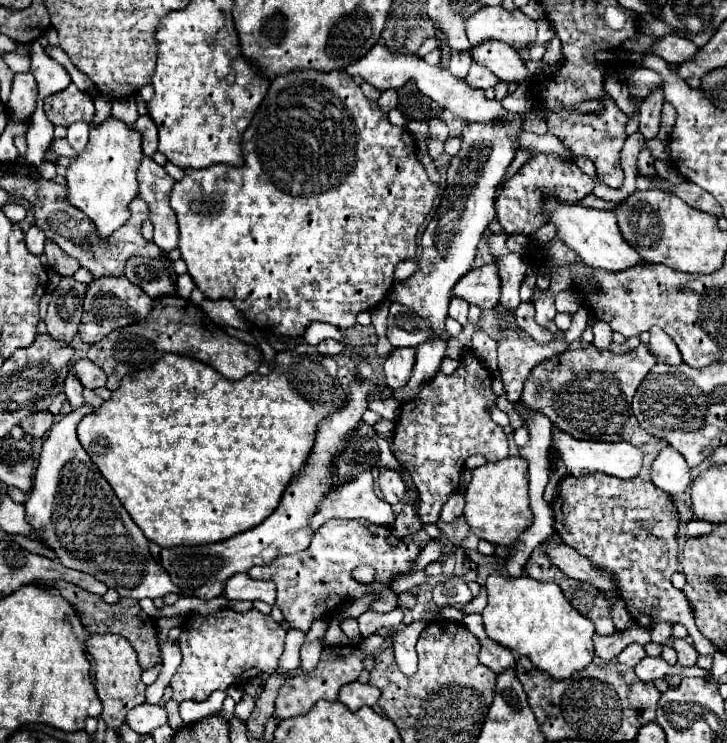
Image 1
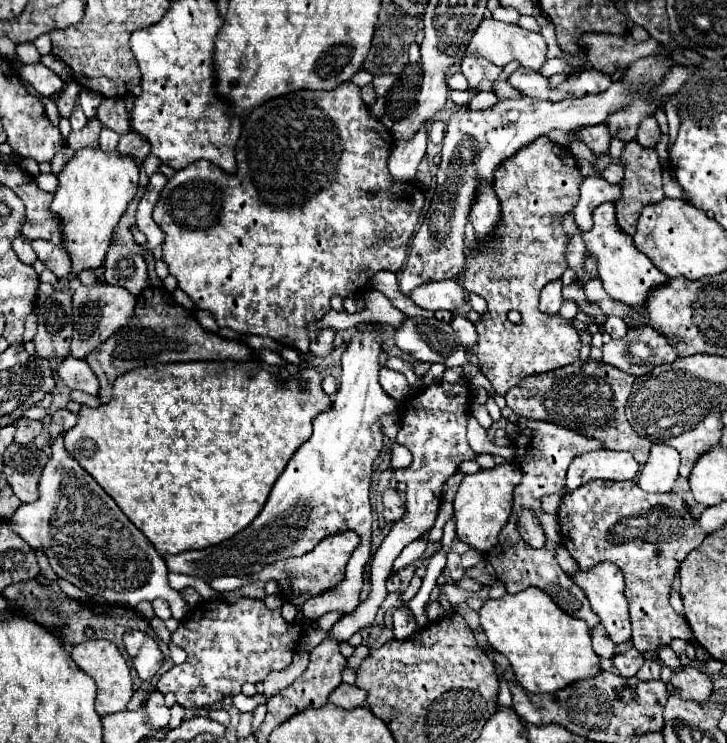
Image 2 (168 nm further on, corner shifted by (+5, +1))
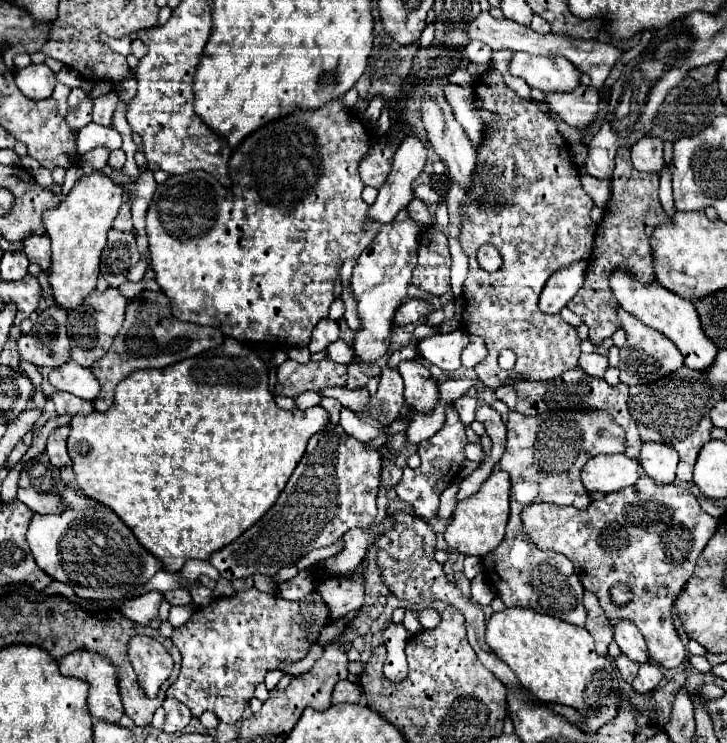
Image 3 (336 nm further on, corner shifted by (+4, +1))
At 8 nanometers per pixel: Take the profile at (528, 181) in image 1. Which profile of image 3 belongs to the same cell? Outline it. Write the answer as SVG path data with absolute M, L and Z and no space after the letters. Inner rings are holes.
M486 70L482 76L478 76L474 82L474 92L480 100L480 110L492 112L494 120L484 126L484 136L480 148L476 150L474 192L470 190L462 202L464 212L458 240L469 260L468 274L462 286L462 326L468 330L468 334L484 338L488 358L474 370L484 386L496 390L502 380L516 374L524 374L528 380L552 380L578 366L580 340L576 330L560 316L544 314L538 308L538 296L546 278L550 278L554 270L568 266L568 262L590 258L594 246L594 222L590 220L590 210L594 204L580 186L580 174L570 158L570 144L556 130L556 122L550 120L536 102L524 100L512 92L504 84L504 78L498 70ZM482 244L494 244L500 250L504 266L498 272L484 272L478 266L476 252ZM502 348L510 348L516 354L516 366L512 370L502 370L498 366L498 352Z

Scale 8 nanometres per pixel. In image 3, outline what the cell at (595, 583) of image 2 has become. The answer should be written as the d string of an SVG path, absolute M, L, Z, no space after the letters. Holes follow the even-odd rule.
M618 622L612 626L614 630L614 640L618 642L620 650L632 660L632 662L638 662L638 664L644 664L650 660L648 656L648 648L646 648L646 642L642 638L642 634L636 630L636 626L632 626L632 622Z

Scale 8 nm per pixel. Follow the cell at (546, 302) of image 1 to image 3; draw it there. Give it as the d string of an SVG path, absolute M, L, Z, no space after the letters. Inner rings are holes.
M584 260L572 262L556 270L544 284L544 290L540 294L540 310L544 314L560 314L560 310L584 286L584 272L586 272Z

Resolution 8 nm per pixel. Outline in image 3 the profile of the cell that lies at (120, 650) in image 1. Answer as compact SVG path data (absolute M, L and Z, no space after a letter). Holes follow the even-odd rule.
M88 652L68 654L68 658L60 660L60 674L74 676L90 684L86 704L92 718L118 724L124 710L118 692L116 668L108 664L106 658Z

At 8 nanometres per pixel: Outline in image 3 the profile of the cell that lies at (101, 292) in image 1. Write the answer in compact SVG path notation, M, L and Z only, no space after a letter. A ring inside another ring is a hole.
M108 288L106 292L98 292L94 290L82 306L78 306L76 310L68 312L68 322L66 322L66 328L68 328L68 338L70 338L70 360L74 360L76 364L84 366L84 368L92 368L92 364L102 358L114 336L118 334L118 330L122 328L122 322L124 322L124 310L126 310L126 304L128 300L116 290L116 288Z

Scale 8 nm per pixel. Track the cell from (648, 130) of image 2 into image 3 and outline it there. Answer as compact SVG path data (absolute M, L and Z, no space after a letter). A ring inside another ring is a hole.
M646 138L636 142L632 148L632 162L634 168L640 172L652 172L658 174L664 170L664 158L662 158L662 142L656 142L656 138Z

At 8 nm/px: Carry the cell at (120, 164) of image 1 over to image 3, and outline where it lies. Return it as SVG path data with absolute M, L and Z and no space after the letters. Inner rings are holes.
M100 172L88 174L76 182L72 192L54 210L46 210L42 216L48 238L52 240L52 264L48 268L48 284L56 306L64 310L78 308L84 298L96 288L100 274L100 254L106 246L106 232L122 204L122 188Z

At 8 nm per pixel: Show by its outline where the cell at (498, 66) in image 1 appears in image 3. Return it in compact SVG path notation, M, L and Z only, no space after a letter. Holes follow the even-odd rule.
M582 86L572 94L556 94L556 98L546 98L546 102L560 114L560 118L578 128L590 128L598 116L598 90L592 86Z

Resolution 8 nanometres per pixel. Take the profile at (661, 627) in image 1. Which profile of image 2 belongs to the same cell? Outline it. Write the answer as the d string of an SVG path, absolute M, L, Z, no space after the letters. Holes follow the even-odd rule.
M659 646L657 656L659 656L659 660L661 660L665 666L669 666L673 672L679 670L679 666L683 666L683 664L679 662L679 658L675 656L675 652L671 650L671 646Z

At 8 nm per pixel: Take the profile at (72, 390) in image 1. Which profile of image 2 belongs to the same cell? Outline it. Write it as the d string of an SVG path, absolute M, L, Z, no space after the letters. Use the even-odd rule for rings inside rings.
M61 408L57 410L53 416L51 416L51 424L49 424L49 432L51 432L51 438L55 438L57 434L63 434L67 430L71 430L73 426L77 424L77 414L67 410L67 408Z

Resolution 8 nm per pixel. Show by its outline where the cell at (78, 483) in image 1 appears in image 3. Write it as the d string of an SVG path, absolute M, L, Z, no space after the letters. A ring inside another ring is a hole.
M66 488L64 500L72 506L68 512L60 516L34 514L26 534L36 564L50 578L72 586L80 598L120 600L160 570L160 562L138 544L128 526L108 508L78 496L72 488Z

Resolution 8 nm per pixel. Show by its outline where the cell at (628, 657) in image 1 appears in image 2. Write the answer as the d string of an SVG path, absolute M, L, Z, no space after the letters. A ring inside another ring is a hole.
M631 648L631 650L623 652L623 654L617 654L613 658L613 664L615 664L615 668L619 670L621 676L635 676L643 662L645 662L643 656L635 648Z

